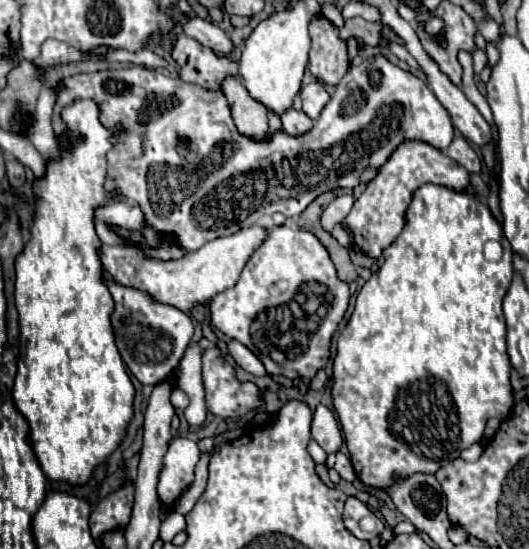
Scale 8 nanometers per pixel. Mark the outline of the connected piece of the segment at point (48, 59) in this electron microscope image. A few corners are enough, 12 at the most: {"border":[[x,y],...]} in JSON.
{"border":[[47,40],[37,66],[79,60],[81,52],[65,42]]}

